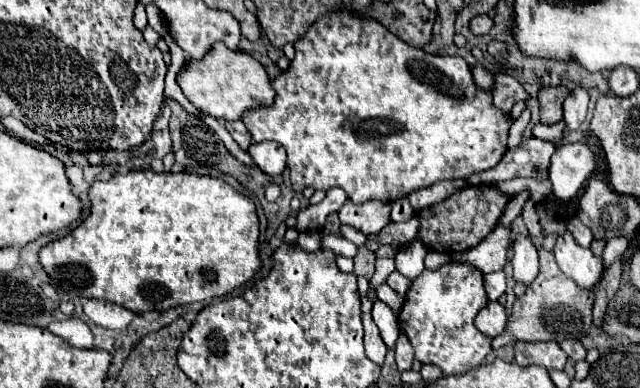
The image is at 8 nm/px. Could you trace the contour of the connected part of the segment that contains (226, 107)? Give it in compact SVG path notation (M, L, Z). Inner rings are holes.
M215 43L211 51L203 59L189 59L185 67L177 73L177 83L183 95L207 115L225 121L241 119L245 109L255 109L263 105L271 105L275 91L269 85L269 75L265 73L263 65L253 59L249 53L231 51L223 43Z

